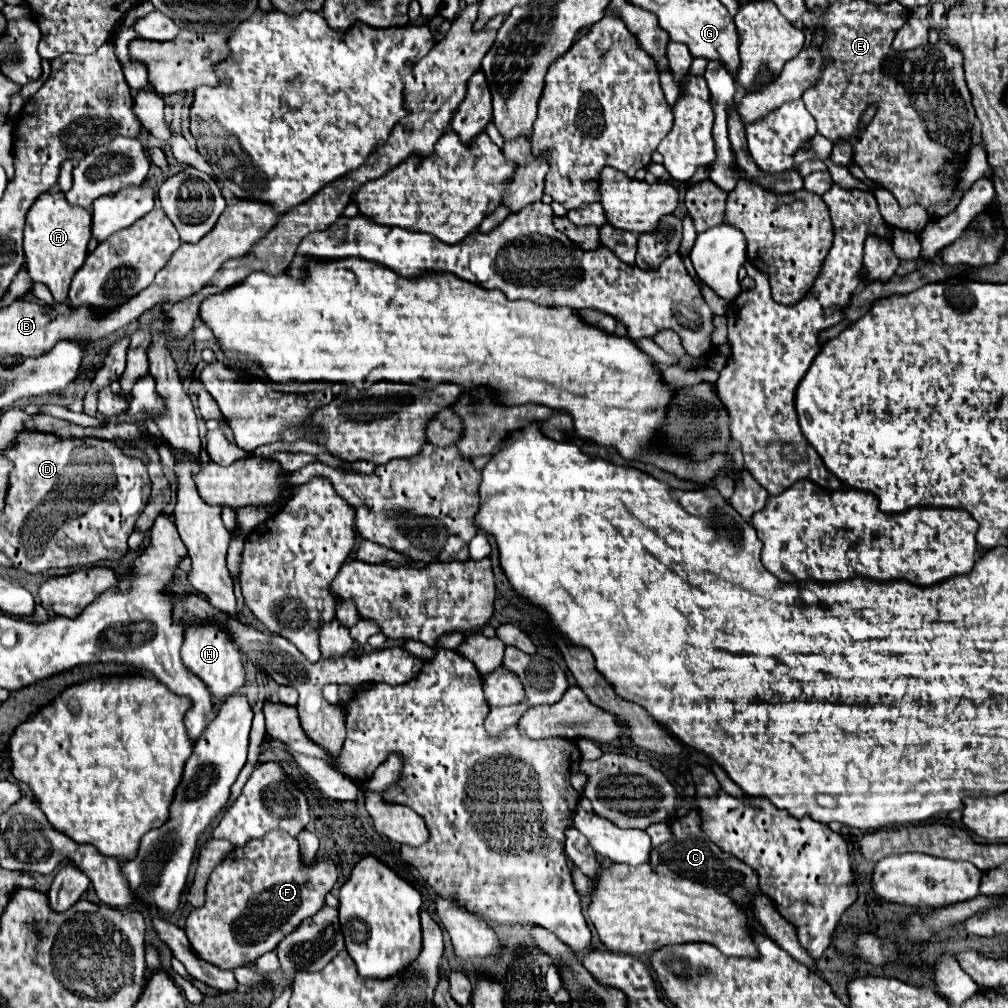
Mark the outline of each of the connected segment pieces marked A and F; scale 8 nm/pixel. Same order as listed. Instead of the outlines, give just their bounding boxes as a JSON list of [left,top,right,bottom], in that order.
[[24,192,92,302],[184,830,338,970]]

